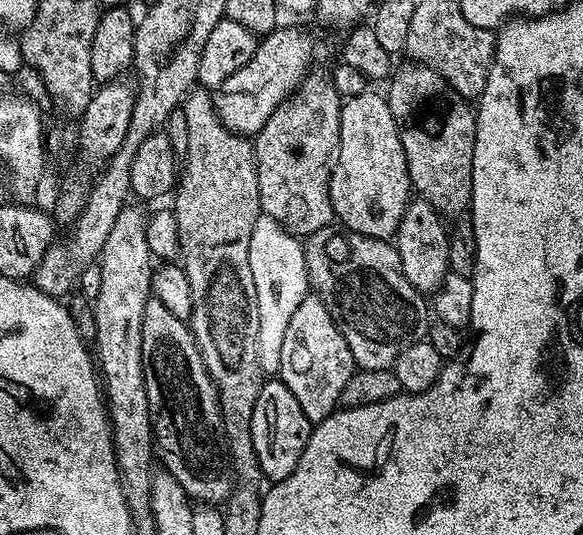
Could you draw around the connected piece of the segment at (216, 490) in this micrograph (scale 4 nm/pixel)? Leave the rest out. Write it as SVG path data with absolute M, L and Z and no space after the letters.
M150 299L145 306L143 319L143 373L145 394L149 394L149 414L153 444L163 455L165 471L173 474L177 482L187 491L192 501L203 506L219 506L231 497L233 473L231 458L227 455L227 435L219 405L219 391L203 365L203 359L191 333L188 321L177 318L157 299Z

